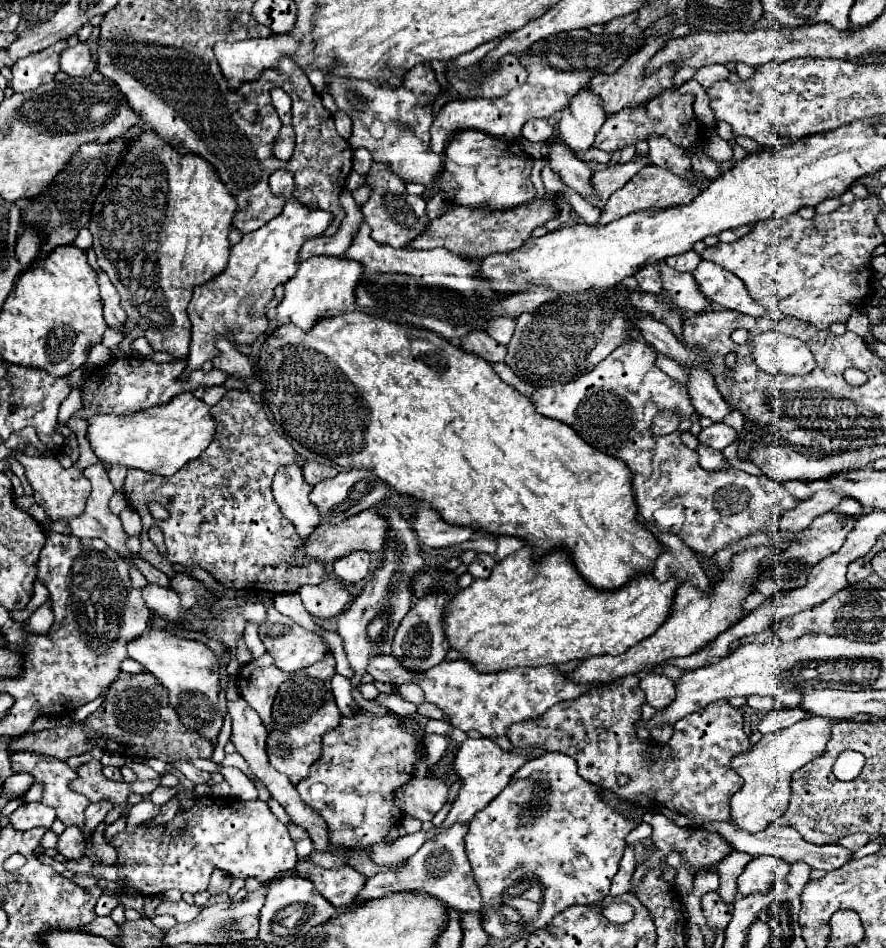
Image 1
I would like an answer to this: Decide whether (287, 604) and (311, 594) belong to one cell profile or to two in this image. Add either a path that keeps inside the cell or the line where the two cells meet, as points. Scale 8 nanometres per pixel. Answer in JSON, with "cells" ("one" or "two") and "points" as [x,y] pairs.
{"cells":"two","points":[[299,592],[300,598],[303,602],[304,610],[307,613],[309,613],[309,615],[315,620]]}

